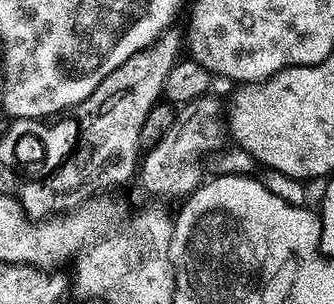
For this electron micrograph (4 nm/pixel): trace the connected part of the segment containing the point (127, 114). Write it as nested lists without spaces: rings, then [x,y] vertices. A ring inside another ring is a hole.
[[[168,30],[154,40],[145,50],[133,54],[89,98],[74,109],[73,116],[79,121],[79,142],[74,152],[46,178],[35,180],[28,192],[20,191],[17,199],[28,216],[45,220],[56,214],[66,214],[95,198],[106,188],[123,184],[131,175],[136,175],[141,164],[141,126],[149,118],[149,110],[160,103],[164,95],[165,78],[180,59],[181,36]],[[23,192],[23,193],[22,193]]]

